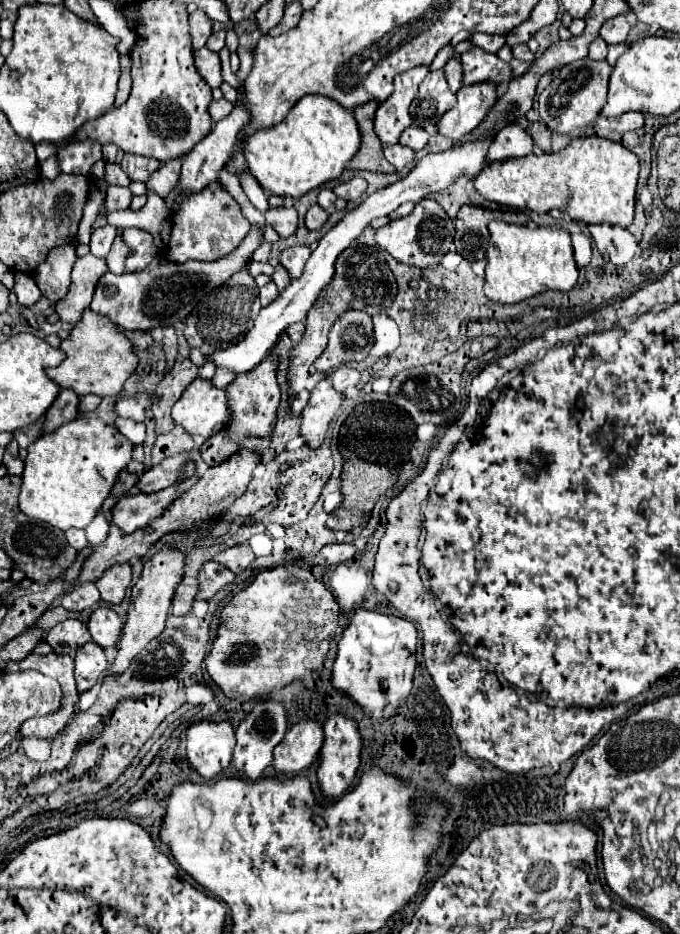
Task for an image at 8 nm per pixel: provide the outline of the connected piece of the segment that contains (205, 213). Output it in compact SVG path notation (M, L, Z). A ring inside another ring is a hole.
M220 179L212 181L200 193L190 195L180 209L172 215L172 233L170 233L170 257L178 263L188 259L194 261L214 261L232 253L248 235L250 223L242 215L240 203L226 191Z

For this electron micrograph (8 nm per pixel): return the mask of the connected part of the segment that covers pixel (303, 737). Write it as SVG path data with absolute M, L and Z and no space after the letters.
M318 721L296 723L274 749L272 767L278 775L298 775L312 767L324 743L324 731Z

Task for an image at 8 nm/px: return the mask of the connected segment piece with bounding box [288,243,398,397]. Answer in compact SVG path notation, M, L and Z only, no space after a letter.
M354 243L352 247L348 247L346 251L340 253L338 261L336 261L336 275L332 279L332 283L326 287L324 295L316 301L316 305L308 311L308 321L306 321L306 331L302 341L290 351L290 391L292 397L304 389L304 383L310 375L310 365L314 363L316 357L322 355L324 347L326 347L326 339L328 339L328 331L332 327L332 323L336 321L338 315L342 315L348 309L360 309L366 311L370 315L380 313L384 309L390 307L390 303L396 297L396 279L386 263L386 251L378 249L378 247L368 247L368 245L358 245Z

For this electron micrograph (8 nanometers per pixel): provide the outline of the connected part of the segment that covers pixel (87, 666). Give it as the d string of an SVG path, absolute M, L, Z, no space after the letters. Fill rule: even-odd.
M88 641L84 647L76 651L74 661L76 661L74 675L76 675L76 685L80 693L92 689L98 683L100 675L108 669L108 659L104 649L92 641Z

